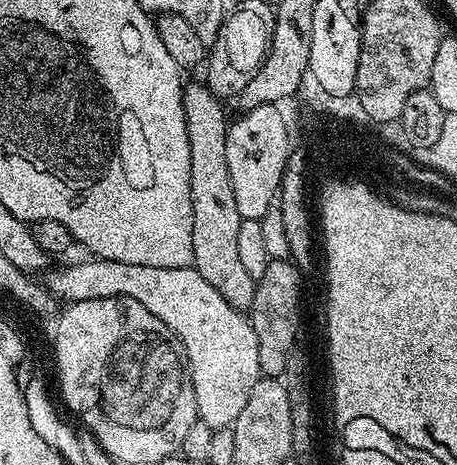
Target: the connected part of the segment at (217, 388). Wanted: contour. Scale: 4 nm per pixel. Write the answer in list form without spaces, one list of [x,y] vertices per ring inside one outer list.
[[[88,258],[89,260],[81,260],[78,264],[69,264],[66,268],[61,268],[58,272],[50,271],[49,284],[47,288],[54,297],[57,296],[64,302],[87,302],[95,298],[115,298],[116,296],[126,296],[127,298],[135,298],[135,302],[140,302],[143,306],[147,306],[147,310],[151,310],[151,314],[155,314],[155,318],[159,318],[159,322],[163,322],[166,326],[177,335],[179,342],[183,346],[183,350],[187,354],[187,362],[189,363],[189,373],[191,374],[191,382],[195,390],[195,402],[197,403],[197,419],[207,422],[207,426],[214,428],[228,428],[235,422],[235,418],[239,418],[239,414],[243,410],[243,406],[247,406],[247,398],[251,398],[251,390],[255,390],[258,380],[262,379],[261,367],[259,366],[259,342],[255,338],[255,330],[246,313],[240,312],[235,306],[231,306],[227,302],[227,298],[223,298],[223,294],[219,294],[219,290],[215,290],[215,286],[211,286],[211,282],[207,282],[207,278],[203,278],[198,274],[196,268],[190,266],[187,268],[160,268],[159,266],[135,266],[127,262],[115,262],[114,260],[102,260],[100,258]]]

